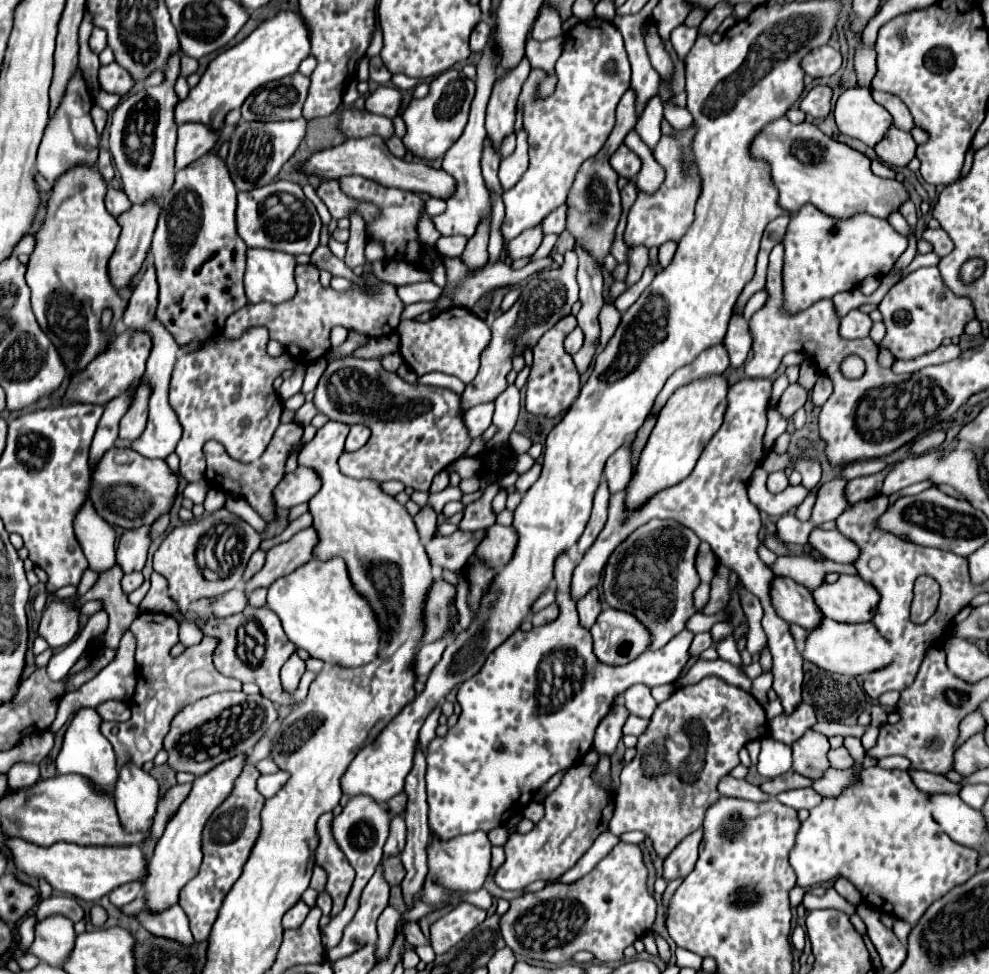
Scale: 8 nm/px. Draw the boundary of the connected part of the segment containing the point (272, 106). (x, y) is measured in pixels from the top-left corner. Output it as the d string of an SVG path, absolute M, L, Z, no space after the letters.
M288 75L256 89L242 105L244 121L294 121L302 117L302 105L310 87L310 77Z

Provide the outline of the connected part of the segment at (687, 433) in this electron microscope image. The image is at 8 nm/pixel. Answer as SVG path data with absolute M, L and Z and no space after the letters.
M712 375L700 381L692 381L680 387L664 405L658 415L658 421L638 457L638 465L634 475L626 485L626 511L636 513L650 501L658 491L668 489L688 477L704 449L704 445L714 437L714 433L722 425L724 409L726 409L726 391L728 383L724 375Z

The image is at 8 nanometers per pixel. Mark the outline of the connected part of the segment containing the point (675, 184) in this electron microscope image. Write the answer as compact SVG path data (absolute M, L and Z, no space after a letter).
M694 127L686 129L686 131L678 131L678 137L670 137L670 135L662 135L660 143L654 149L654 159L664 167L666 171L666 179L660 185L660 189L654 195L642 195L638 193L636 203L630 209L628 215L628 225L626 225L626 233L624 233L624 241L634 247L644 243L646 247L660 247L664 241L680 241L682 235L688 231L692 215L694 213L694 205L696 199L700 195L700 177L694 171L692 161L688 159L688 167L690 167L690 177L684 177L684 167L682 167L682 153L686 153L686 157L690 157L690 141L694 135Z

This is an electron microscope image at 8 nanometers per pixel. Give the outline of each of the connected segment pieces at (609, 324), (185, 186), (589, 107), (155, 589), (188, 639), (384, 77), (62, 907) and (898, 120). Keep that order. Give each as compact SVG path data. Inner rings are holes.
M604 305L604 309L600 311L600 327L602 327L600 347L606 347L608 339L616 331L616 307L614 305Z
M206 153L192 165L176 173L174 187L166 193L158 227L154 231L152 255L160 285L160 303L156 317L166 325L176 343L182 347L190 341L204 343L210 337L218 337L224 331L224 321L236 309L242 309L248 299L244 295L242 275L246 267L246 245L236 233L236 187L226 169L226 161L218 153Z
M588 19L578 23L568 35L566 45L556 61L556 89L548 97L536 97L538 85L546 79L546 71L532 69L526 79L518 105L524 107L524 129L528 131L530 167L522 179L504 191L504 241L512 241L524 229L536 227L552 209L566 201L566 193L574 181L578 167L604 147L616 125L616 105L630 87L630 63L624 53L624 39L616 27L602 19ZM606 61L616 61L616 75L604 73Z
M152 573L152 587L148 591L148 595L144 597L144 601L140 603L140 611L148 611L148 613L166 613L172 615L174 611L186 611L184 607L178 607L172 599L168 599L168 583L162 575Z
M182 623L180 625L180 643L190 647L190 645L196 645L200 639L202 639L202 633L194 623Z
M370 57L370 79L384 85L384 83L390 81L390 77L392 77L392 73L382 63L382 59L380 57Z
M48 897L48 899L40 901L40 905L36 909L38 921L42 921L42 919L46 919L50 915L64 915L64 917L68 917L74 923L84 919L84 911L76 903L74 897Z
M872 91L872 97L874 97L876 103L880 103L880 105L892 115L894 123L896 123L900 129L912 131L912 129L916 127L914 121L912 121L912 115L908 113L908 107L906 107L898 97L894 97L894 95L890 95L890 93L882 93L882 91Z

